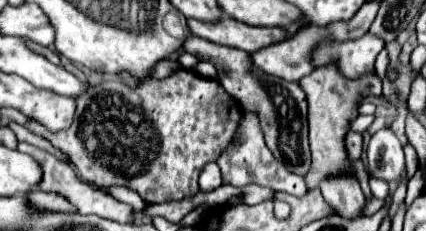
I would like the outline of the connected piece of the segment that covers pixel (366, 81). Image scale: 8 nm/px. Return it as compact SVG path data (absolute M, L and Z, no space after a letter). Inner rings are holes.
M328 63L314 69L310 75L298 81L308 99L308 125L310 125L310 149L312 149L312 173L306 175L308 185L314 189L320 181L340 175L356 175L352 159L346 151L346 133L350 131L350 123L358 117L360 101L368 95L380 95L380 91L372 85L382 85L382 79L376 71L366 73L364 77L348 79L340 73L338 65Z

